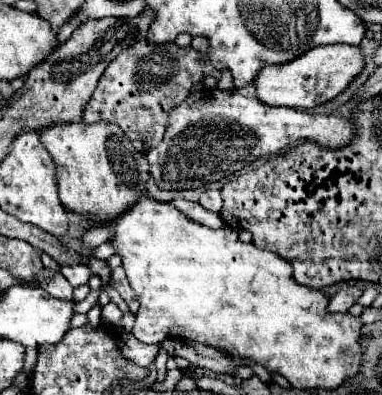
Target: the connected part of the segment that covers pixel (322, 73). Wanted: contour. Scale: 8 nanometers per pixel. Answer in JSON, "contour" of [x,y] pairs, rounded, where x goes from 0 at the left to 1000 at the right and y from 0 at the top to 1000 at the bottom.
{"contour":[[[838,114],[796,134],[791,144],[743,159],[733,170],[691,170],[665,205],[670,235],[686,261],[717,271],[822,276],[885,246],[953,175],[953,139],[927,114]]]}

